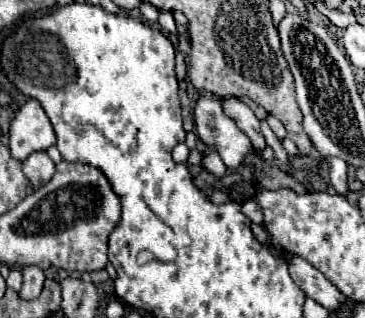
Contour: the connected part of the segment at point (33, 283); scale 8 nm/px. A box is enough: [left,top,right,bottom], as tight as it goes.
[19,266,45,300]

